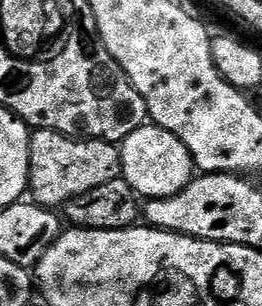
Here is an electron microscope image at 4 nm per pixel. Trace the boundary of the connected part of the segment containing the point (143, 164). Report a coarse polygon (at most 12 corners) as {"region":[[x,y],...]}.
{"region":[[163,127],[121,143],[121,178],[143,200],[172,197],[194,158]]}

